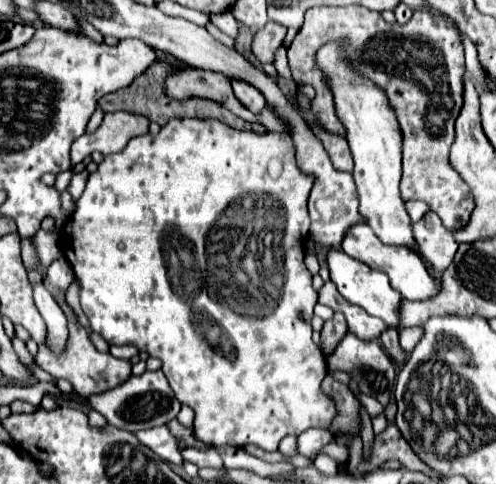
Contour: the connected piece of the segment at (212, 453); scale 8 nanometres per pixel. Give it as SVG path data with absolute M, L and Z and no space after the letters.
M214 447L202 451L202 449L184 449L182 457L186 461L196 463L198 467L220 467L220 455Z

